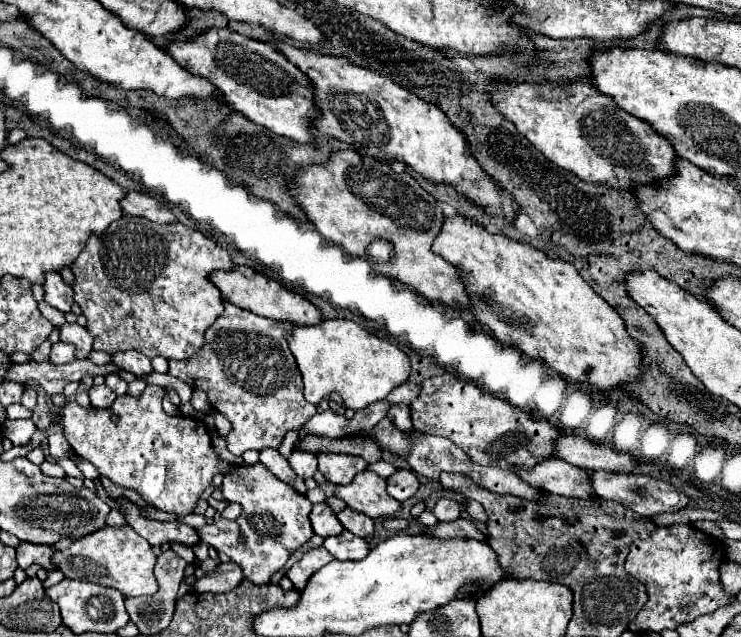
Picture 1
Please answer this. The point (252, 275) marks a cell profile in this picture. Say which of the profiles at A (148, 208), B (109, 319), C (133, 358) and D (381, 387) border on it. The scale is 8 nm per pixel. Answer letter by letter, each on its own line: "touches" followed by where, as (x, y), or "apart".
A: apart
B: touches (214, 284)
C: apart
D: touches (306, 324)

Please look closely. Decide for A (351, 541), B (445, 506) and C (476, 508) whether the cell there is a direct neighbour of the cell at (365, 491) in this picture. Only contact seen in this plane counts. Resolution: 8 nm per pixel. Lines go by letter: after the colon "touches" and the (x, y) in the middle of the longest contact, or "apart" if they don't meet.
A: apart
B: apart
C: apart

